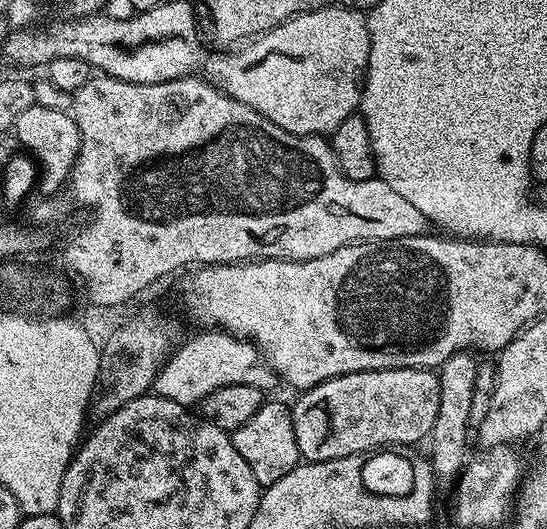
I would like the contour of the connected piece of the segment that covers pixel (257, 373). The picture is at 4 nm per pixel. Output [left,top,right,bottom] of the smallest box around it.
[152,330,279,407]

